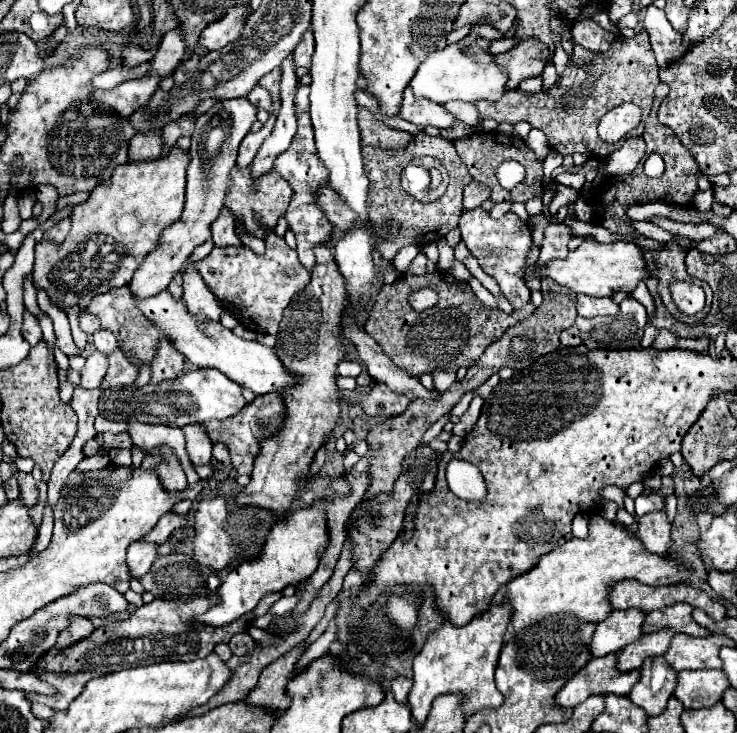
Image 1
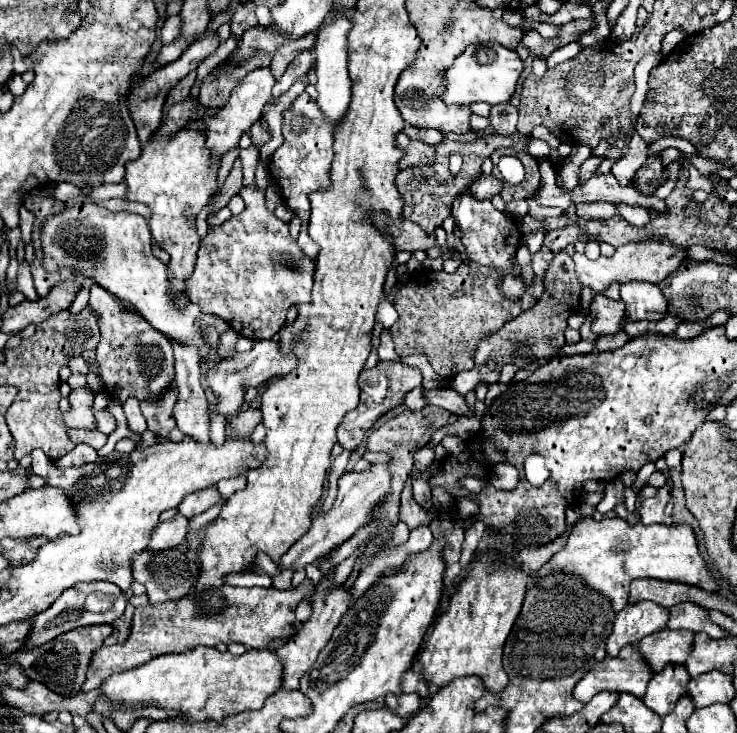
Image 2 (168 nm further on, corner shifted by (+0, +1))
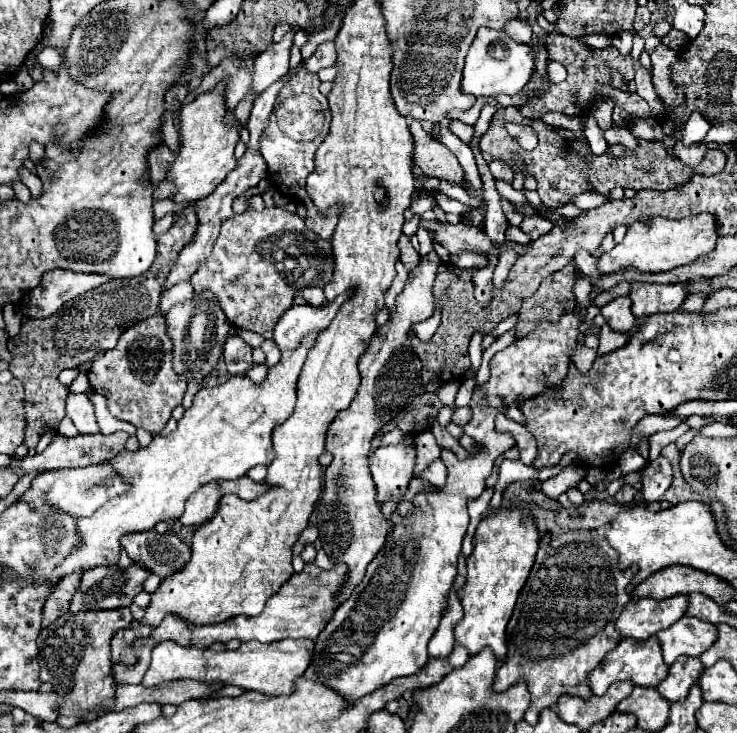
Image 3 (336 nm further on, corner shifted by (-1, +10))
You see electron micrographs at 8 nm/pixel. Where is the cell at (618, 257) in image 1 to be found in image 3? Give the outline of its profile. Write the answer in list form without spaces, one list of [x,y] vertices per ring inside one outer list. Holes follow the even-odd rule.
[[[701,214],[685,220],[667,220],[661,216],[651,218],[649,224],[633,222],[629,232],[621,244],[617,244],[611,252],[605,252],[599,258],[599,272],[611,274],[621,268],[637,268],[641,272],[665,272],[677,266],[689,264],[715,248],[715,240],[719,238],[717,220],[711,214]]]

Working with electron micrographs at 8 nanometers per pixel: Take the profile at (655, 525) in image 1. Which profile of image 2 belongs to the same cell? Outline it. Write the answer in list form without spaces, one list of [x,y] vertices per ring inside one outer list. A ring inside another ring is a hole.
[[[664,485],[664,487],[660,487],[660,491],[658,491],[656,497],[652,497],[652,499],[644,499],[644,501],[640,503],[640,509],[638,509],[638,513],[640,513],[640,521],[642,521],[644,525],[664,523],[664,519],[666,519],[666,515],[664,515],[664,507],[666,507],[668,501],[670,501],[670,487]]]

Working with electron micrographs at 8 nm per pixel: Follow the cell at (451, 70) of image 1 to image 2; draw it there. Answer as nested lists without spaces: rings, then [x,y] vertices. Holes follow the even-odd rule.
[[[492,41],[474,43],[454,59],[452,67],[444,71],[444,85],[442,85],[444,91],[440,97],[444,97],[444,103],[448,105],[456,101],[468,101],[466,105],[476,101],[486,101],[490,105],[504,103],[514,95],[522,71],[524,71],[524,63],[520,61],[516,51],[510,51]]]

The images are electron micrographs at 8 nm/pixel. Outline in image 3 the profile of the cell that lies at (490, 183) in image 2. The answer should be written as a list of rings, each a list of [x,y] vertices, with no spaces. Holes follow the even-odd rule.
[[[493,160],[491,164],[489,164],[489,168],[491,168],[491,174],[495,176],[495,178],[501,178],[501,180],[505,180],[505,182],[513,182],[513,176],[515,176],[515,172],[513,172],[513,168],[509,166],[509,164],[505,164],[505,162],[501,162],[501,160]]]

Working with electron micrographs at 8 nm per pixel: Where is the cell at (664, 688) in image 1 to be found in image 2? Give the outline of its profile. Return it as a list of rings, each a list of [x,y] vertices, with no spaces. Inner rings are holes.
[[[670,663],[668,667],[664,667],[664,671],[658,671],[652,675],[642,701],[656,715],[664,717],[674,709],[678,697],[686,693],[688,681],[690,681],[688,671],[684,667],[676,667],[674,663]]]

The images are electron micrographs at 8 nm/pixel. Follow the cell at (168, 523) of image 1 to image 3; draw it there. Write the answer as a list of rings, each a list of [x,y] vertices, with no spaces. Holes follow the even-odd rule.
[[[241,476],[237,480],[225,480],[225,482],[221,482],[221,492],[223,494],[237,494],[243,500],[253,500],[257,494],[263,494],[265,490],[267,490],[267,484],[253,482],[247,476]]]

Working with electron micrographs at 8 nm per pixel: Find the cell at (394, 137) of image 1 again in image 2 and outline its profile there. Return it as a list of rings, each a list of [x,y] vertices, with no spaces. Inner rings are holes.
[[[404,133],[396,135],[396,145],[404,151],[402,159],[400,159],[400,167],[416,167],[416,165],[430,165],[434,161],[434,149],[430,145],[426,145],[424,141],[418,139],[410,139]]]

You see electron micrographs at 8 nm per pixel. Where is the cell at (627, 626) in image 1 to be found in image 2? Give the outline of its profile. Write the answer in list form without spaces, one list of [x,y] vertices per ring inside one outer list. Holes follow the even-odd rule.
[[[640,601],[636,605],[624,607],[620,613],[616,613],[612,633],[606,639],[606,653],[616,657],[624,645],[634,645],[642,637],[664,629],[666,621],[668,609],[652,601]]]

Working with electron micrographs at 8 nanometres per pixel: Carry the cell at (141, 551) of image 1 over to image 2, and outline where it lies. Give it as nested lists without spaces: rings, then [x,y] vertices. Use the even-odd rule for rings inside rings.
[[[176,515],[174,519],[160,523],[148,541],[148,551],[162,551],[162,549],[174,549],[178,547],[184,537],[186,537],[186,529],[188,529],[188,519],[182,515]]]

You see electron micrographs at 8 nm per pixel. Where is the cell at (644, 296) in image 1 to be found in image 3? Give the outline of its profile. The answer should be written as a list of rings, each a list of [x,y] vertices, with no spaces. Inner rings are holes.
[[[603,324],[601,328],[601,336],[599,336],[599,348],[597,348],[597,354],[609,354],[613,350],[619,350],[625,346],[625,342],[629,340],[629,334],[613,334],[613,330]]]

